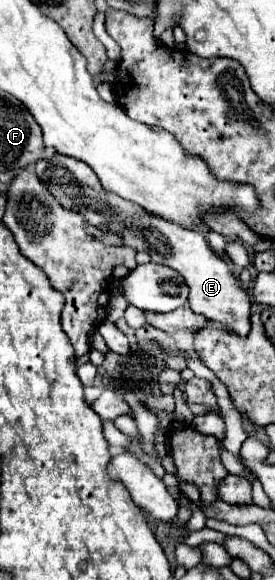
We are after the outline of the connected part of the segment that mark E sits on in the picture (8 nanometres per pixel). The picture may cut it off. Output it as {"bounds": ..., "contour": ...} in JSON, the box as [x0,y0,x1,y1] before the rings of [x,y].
{"bounds":[36,152,252,336],"contour":[[[56,152],[52,158],[36,162],[36,174],[42,180],[42,184],[62,202],[62,206],[70,210],[78,210],[88,224],[96,228],[104,228],[108,232],[120,232],[126,246],[134,246],[136,250],[146,250],[150,252],[152,262],[178,270],[184,276],[186,284],[190,286],[188,304],[196,314],[202,314],[208,320],[222,324],[236,336],[248,336],[250,314],[252,314],[250,296],[242,288],[240,280],[232,274],[230,266],[210,250],[204,234],[150,216],[148,212],[134,206],[132,202],[126,202],[102,190],[94,170],[90,170],[88,164],[76,158],[62,156]]]}

